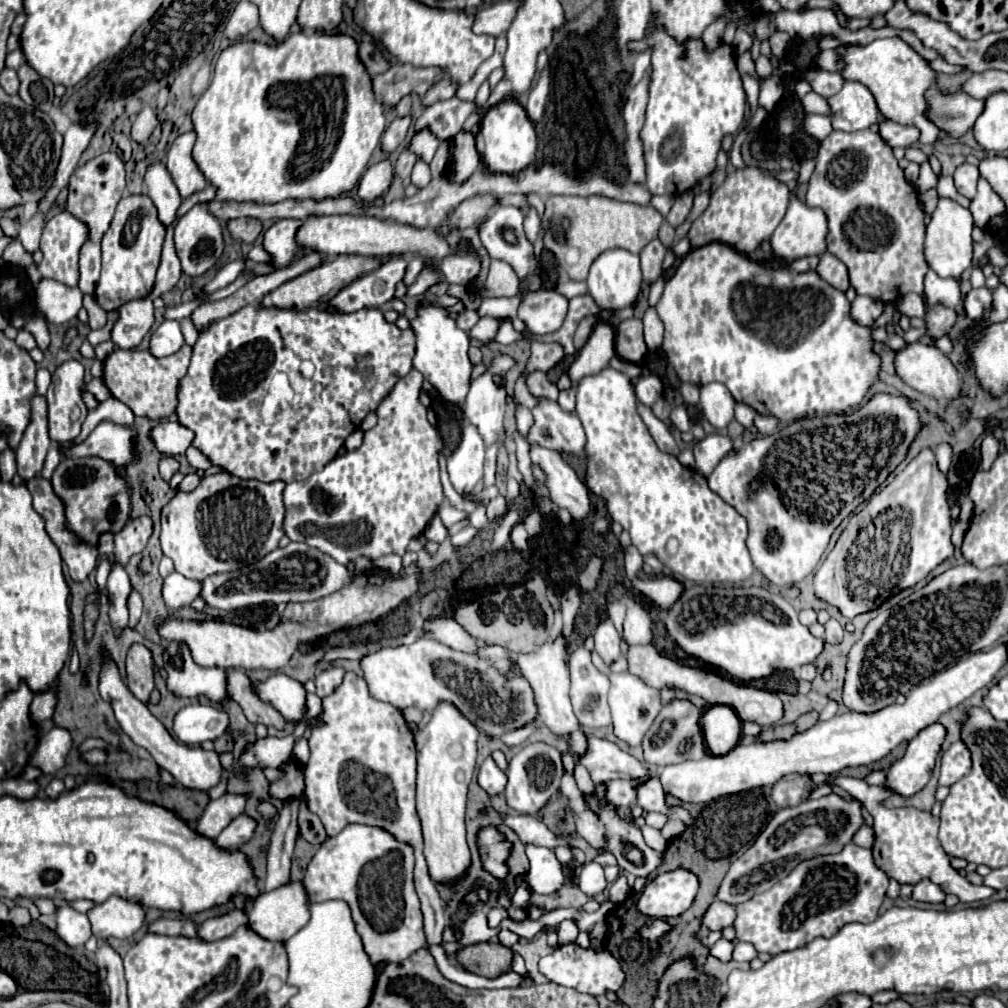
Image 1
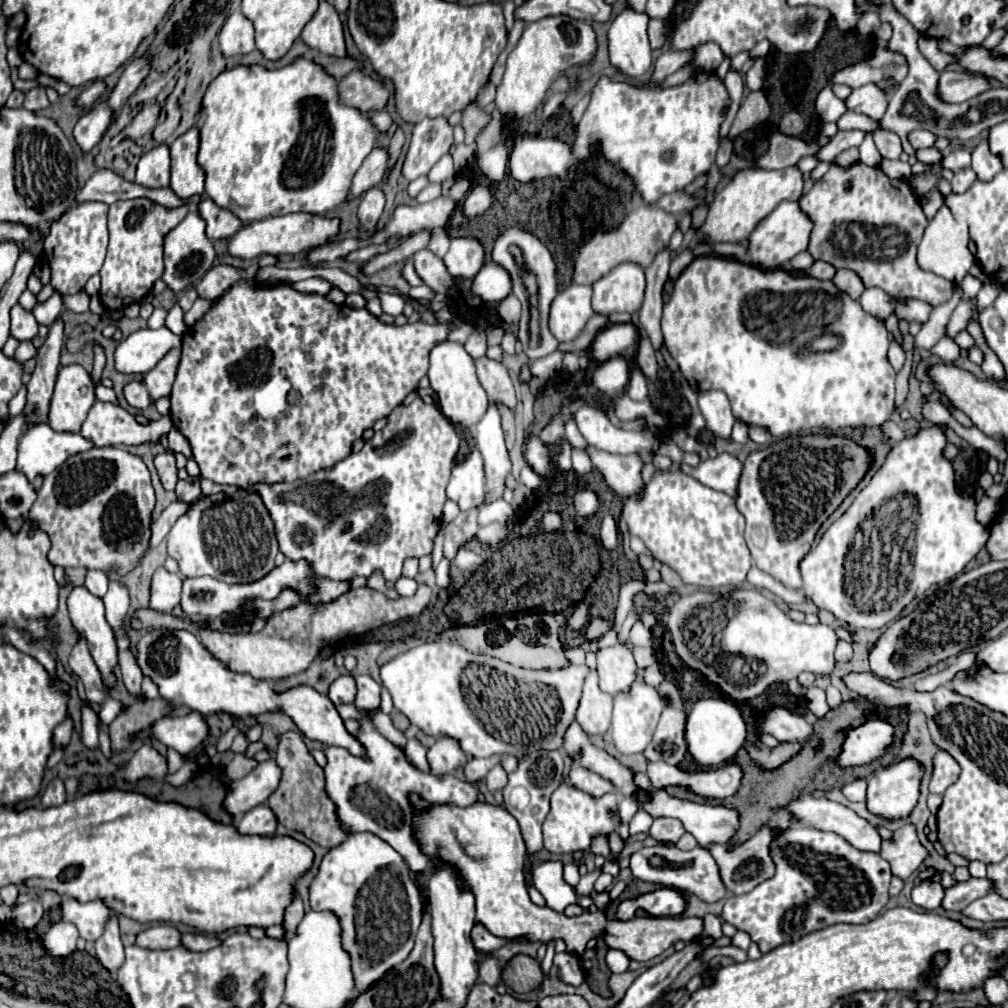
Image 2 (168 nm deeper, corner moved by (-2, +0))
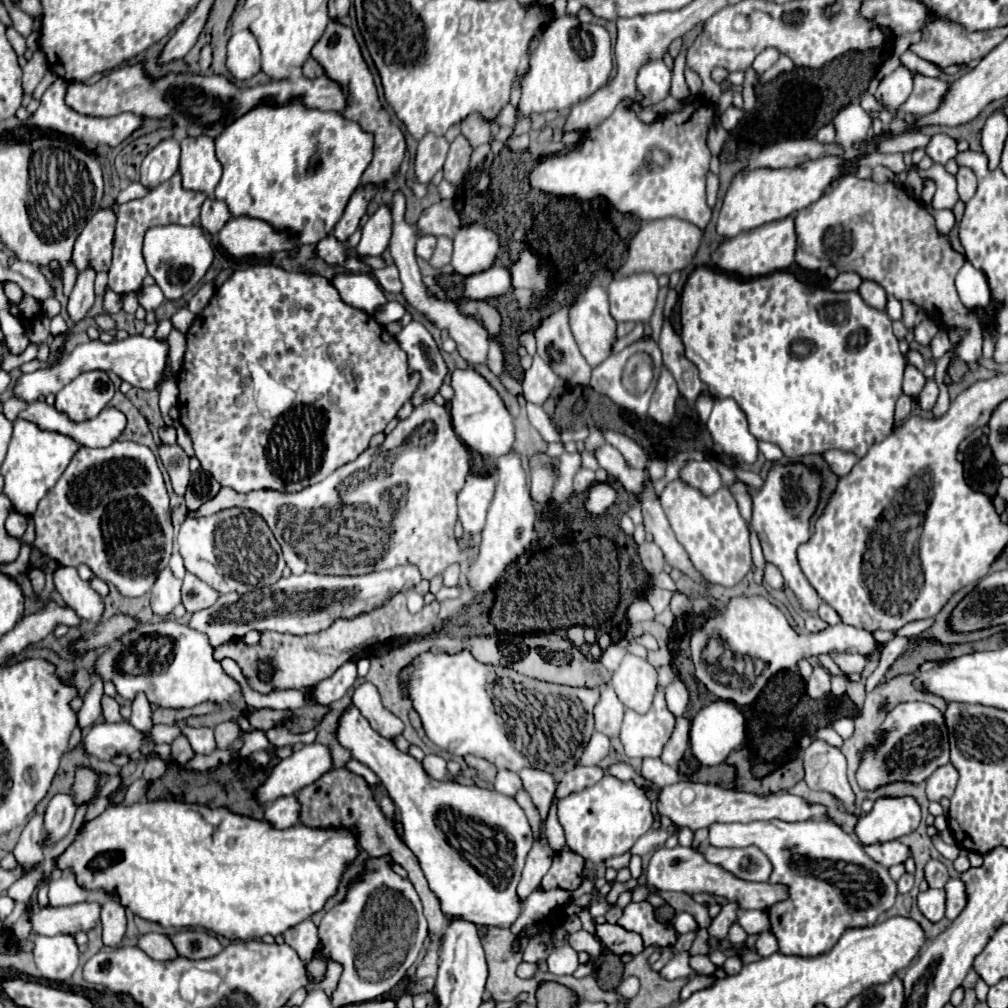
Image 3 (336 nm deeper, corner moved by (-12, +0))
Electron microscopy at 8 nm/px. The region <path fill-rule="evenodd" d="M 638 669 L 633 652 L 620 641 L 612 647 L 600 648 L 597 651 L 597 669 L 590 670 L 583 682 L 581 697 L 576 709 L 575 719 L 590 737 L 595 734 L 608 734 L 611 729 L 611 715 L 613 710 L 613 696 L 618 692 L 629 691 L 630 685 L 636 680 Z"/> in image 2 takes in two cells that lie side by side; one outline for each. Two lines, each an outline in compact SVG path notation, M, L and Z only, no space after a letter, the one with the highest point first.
M622 641L597 651L599 687L612 696L618 695L618 692L629 691L630 685L636 680L637 669L633 652Z
M589 669L576 709L576 721L592 738L596 737L595 734L608 734L611 729L612 710L613 696L600 689L597 669Z

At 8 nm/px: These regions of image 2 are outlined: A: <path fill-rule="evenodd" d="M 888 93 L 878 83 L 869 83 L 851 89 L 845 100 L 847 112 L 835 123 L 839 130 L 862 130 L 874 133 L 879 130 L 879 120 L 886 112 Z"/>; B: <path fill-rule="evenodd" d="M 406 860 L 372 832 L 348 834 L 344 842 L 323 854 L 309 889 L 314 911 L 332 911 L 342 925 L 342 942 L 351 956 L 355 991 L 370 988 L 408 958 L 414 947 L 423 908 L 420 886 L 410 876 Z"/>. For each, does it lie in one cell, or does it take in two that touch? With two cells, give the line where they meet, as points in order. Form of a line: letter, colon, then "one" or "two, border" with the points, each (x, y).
A: two, border (847, 111), (855, 111), (878, 121)
B: one

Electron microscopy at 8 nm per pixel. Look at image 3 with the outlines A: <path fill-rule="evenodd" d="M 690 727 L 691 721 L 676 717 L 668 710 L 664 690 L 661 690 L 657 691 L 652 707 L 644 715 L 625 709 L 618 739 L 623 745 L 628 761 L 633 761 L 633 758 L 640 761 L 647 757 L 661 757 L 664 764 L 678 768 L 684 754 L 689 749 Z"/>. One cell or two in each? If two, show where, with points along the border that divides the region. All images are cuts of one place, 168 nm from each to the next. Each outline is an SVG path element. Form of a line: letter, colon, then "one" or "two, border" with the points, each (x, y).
A: two, border (677, 717), (669, 740), (662, 748), (661, 756)

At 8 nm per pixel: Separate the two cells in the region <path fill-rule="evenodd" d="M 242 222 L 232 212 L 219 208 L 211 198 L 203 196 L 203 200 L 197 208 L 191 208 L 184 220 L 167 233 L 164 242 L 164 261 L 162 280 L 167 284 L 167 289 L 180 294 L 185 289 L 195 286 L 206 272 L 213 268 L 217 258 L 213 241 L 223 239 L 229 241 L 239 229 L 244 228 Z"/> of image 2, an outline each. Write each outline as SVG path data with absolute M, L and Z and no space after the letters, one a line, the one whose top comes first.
M203 196L203 200L197 207L200 216L206 222L206 234L213 241L223 239L229 241L239 229L244 228L245 223L242 222L232 212L224 208L219 208L211 198Z
M191 208L184 220L167 233L164 242L164 261L162 280L167 284L167 289L180 294L185 289L195 286L206 272L213 268L217 258L213 240L206 234L206 222L197 208Z

